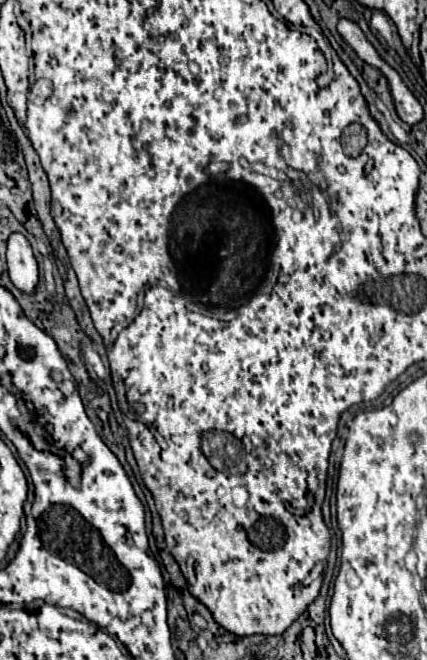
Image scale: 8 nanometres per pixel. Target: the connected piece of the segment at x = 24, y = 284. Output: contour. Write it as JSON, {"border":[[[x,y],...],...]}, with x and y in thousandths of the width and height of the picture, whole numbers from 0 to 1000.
{"border":[[[28,353],[19,359],[14,395],[19,395],[19,417],[28,429],[47,441],[75,444],[89,432],[94,417],[89,417],[89,398],[75,383],[75,374],[52,353]]]}

